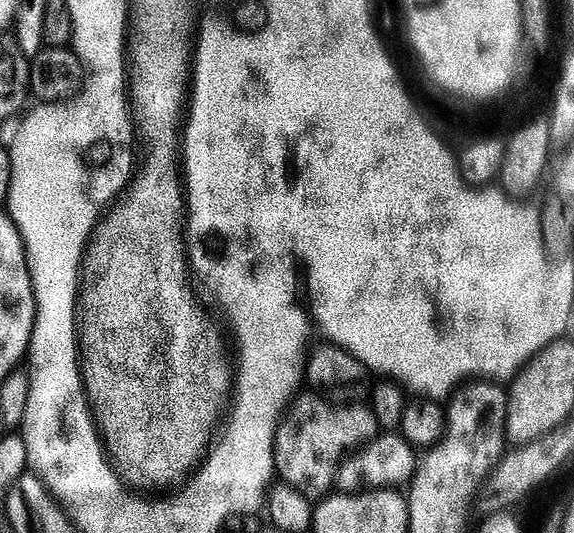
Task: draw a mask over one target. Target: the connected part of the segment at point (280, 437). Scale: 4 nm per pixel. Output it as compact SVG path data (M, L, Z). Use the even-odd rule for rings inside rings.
M308 392L308 395L297 397L290 409L283 415L276 428L275 473L283 485L298 491L299 494L313 500L323 500L333 493L336 474L345 459L353 452L372 442L381 433L371 409L364 404L333 404L323 396Z

